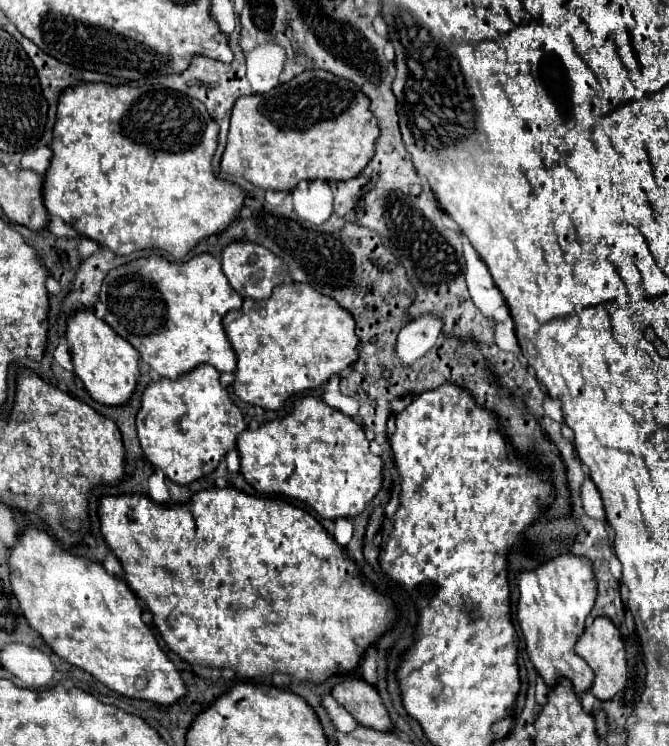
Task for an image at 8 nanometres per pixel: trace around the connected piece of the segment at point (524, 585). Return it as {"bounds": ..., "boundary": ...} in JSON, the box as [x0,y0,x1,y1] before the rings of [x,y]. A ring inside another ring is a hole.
{"bounds":[516,548,598,692],"boundary":[[[564,548],[548,562],[542,562],[532,570],[520,570],[516,574],[516,584],[520,592],[516,618],[526,640],[528,656],[538,674],[550,686],[558,682],[560,676],[570,678],[576,692],[586,692],[592,686],[594,672],[584,662],[584,658],[576,654],[574,646],[578,636],[584,632],[584,622],[598,596],[594,562]]]}

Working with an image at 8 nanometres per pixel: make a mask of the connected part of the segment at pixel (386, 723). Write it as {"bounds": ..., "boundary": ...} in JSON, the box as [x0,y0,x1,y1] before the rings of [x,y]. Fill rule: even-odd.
{"bounds":[332,678,392,730],"boundary":[[[346,678],[334,684],[332,696],[358,720],[358,724],[372,726],[376,730],[392,728],[392,722],[376,688],[362,678]]]}

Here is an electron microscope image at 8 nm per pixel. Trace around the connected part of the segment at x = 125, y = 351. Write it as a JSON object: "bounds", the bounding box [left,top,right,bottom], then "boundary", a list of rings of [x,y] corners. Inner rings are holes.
{"bounds":[66,308,140,406],"boundary":[[[80,308],[68,316],[66,340],[70,344],[74,374],[84,382],[88,394],[100,404],[108,406],[126,404],[134,392],[140,374],[138,350],[128,340],[118,336],[102,318],[98,320],[94,310],[90,308]]]}

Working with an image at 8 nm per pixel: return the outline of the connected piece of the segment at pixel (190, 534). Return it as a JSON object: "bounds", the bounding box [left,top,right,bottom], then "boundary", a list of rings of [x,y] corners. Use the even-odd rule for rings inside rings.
{"bounds":[98,486,396,682],"boundary":[[[234,486],[202,490],[196,492],[188,504],[172,504],[172,506],[158,504],[142,494],[120,494],[120,496],[102,496],[98,504],[98,516],[100,516],[100,532],[106,544],[110,546],[110,550],[116,554],[116,558],[122,564],[126,584],[130,586],[132,592],[138,594],[140,600],[144,600],[146,608],[152,612],[154,626],[158,628],[162,640],[170,646],[172,652],[176,652],[180,658],[184,658],[190,664],[214,666],[214,668],[230,666],[234,672],[246,678],[284,672],[294,676],[296,680],[322,682],[324,678],[336,672],[354,670],[364,654],[364,648],[376,642],[392,626],[396,618],[392,602],[374,590],[372,583],[365,580],[367,578],[364,574],[354,568],[352,560],[344,558],[344,548],[332,540],[332,536],[320,526],[320,522],[306,510],[296,508],[284,500],[250,496]]]}

